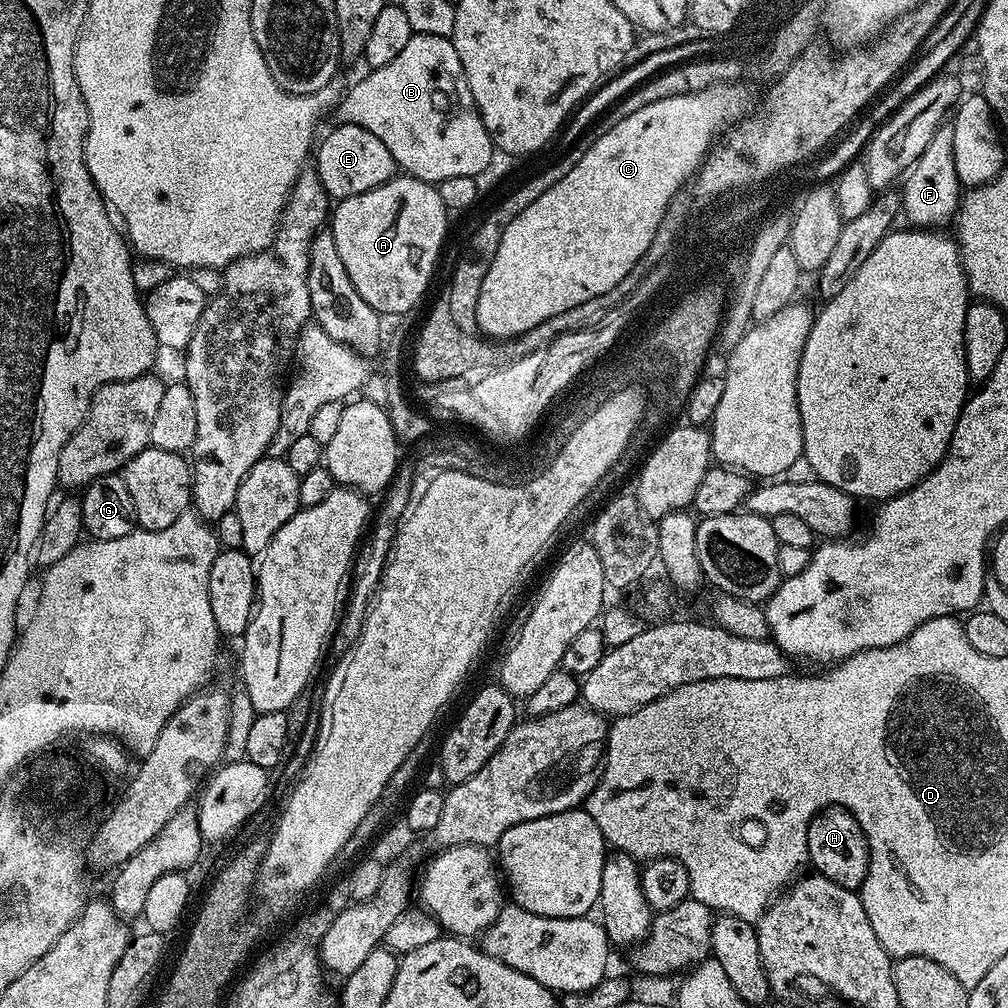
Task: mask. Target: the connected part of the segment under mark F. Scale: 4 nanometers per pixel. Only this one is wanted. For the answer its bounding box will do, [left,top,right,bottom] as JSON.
[899,122,962,230]

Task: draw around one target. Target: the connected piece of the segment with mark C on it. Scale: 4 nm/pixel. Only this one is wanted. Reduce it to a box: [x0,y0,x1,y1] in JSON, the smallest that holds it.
[476,91,729,337]

